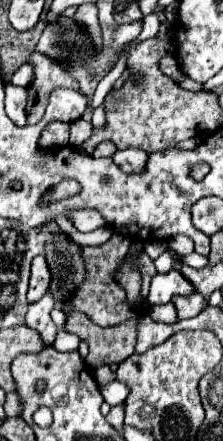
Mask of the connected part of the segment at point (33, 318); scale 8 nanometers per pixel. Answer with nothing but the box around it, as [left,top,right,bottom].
[26,292,58,346]

